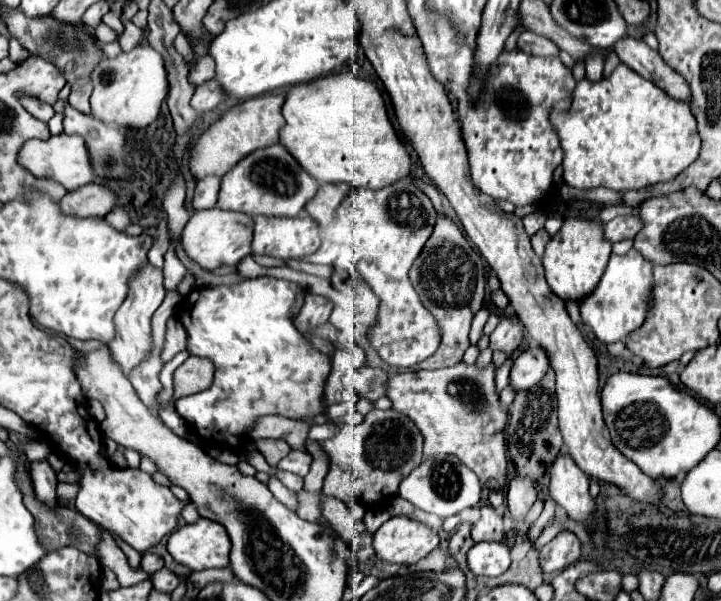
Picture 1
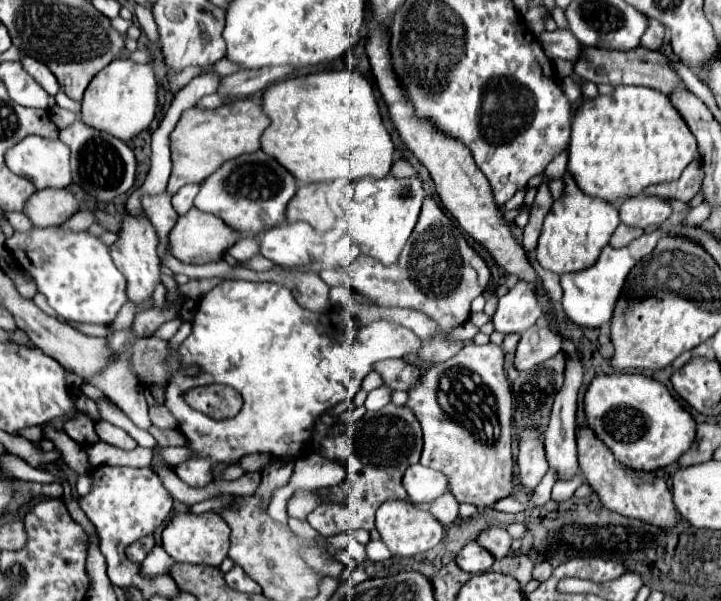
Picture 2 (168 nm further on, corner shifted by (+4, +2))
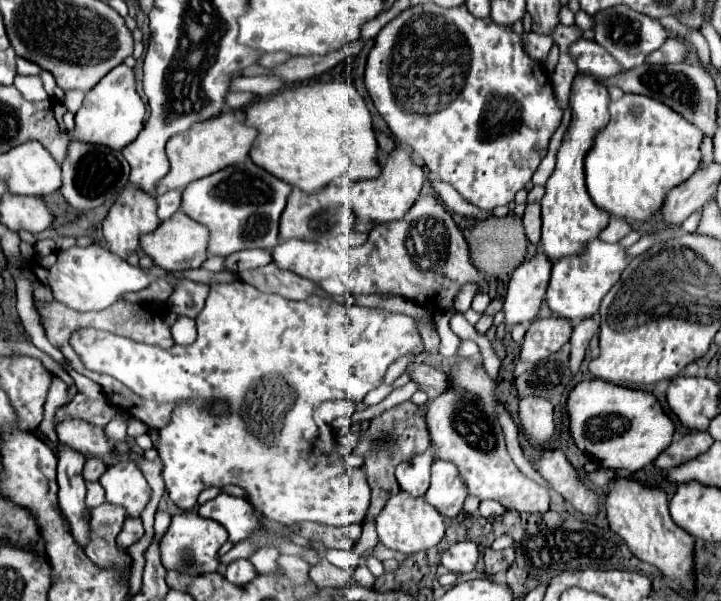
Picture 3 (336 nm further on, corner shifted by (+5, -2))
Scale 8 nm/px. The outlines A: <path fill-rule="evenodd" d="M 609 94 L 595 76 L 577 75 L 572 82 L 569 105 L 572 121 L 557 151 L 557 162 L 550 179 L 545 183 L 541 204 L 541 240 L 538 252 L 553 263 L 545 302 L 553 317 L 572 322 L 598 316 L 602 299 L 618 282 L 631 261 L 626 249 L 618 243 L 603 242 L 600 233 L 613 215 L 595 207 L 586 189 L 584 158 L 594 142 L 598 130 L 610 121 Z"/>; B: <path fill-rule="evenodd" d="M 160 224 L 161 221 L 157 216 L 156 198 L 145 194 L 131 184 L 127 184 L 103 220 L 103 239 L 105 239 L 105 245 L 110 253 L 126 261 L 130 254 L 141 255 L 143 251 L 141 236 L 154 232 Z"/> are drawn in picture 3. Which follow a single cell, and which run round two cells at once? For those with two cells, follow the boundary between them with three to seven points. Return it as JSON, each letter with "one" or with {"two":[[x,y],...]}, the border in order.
{"A":{"two":[[598,239],[596,238],[580,255],[562,257],[553,263]]},"B":"one"}

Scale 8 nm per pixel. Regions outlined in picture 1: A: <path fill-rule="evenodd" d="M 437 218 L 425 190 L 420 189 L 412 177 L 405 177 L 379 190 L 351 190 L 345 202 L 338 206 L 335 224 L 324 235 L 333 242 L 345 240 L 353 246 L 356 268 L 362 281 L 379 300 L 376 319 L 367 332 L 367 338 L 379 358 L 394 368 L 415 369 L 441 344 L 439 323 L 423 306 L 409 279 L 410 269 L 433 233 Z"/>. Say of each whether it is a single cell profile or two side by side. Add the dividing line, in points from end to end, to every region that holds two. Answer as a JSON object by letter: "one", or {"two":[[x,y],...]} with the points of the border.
{"A":"one"}

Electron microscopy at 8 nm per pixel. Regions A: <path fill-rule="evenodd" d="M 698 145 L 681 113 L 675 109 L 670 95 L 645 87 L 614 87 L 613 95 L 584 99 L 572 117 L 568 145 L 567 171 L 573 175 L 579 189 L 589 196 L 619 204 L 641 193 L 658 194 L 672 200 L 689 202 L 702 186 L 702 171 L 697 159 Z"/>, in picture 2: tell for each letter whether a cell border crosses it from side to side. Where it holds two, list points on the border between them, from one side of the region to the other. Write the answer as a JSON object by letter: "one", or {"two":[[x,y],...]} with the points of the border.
{"A":{"two":[[696,158],[675,179],[648,186],[644,192]]}}

